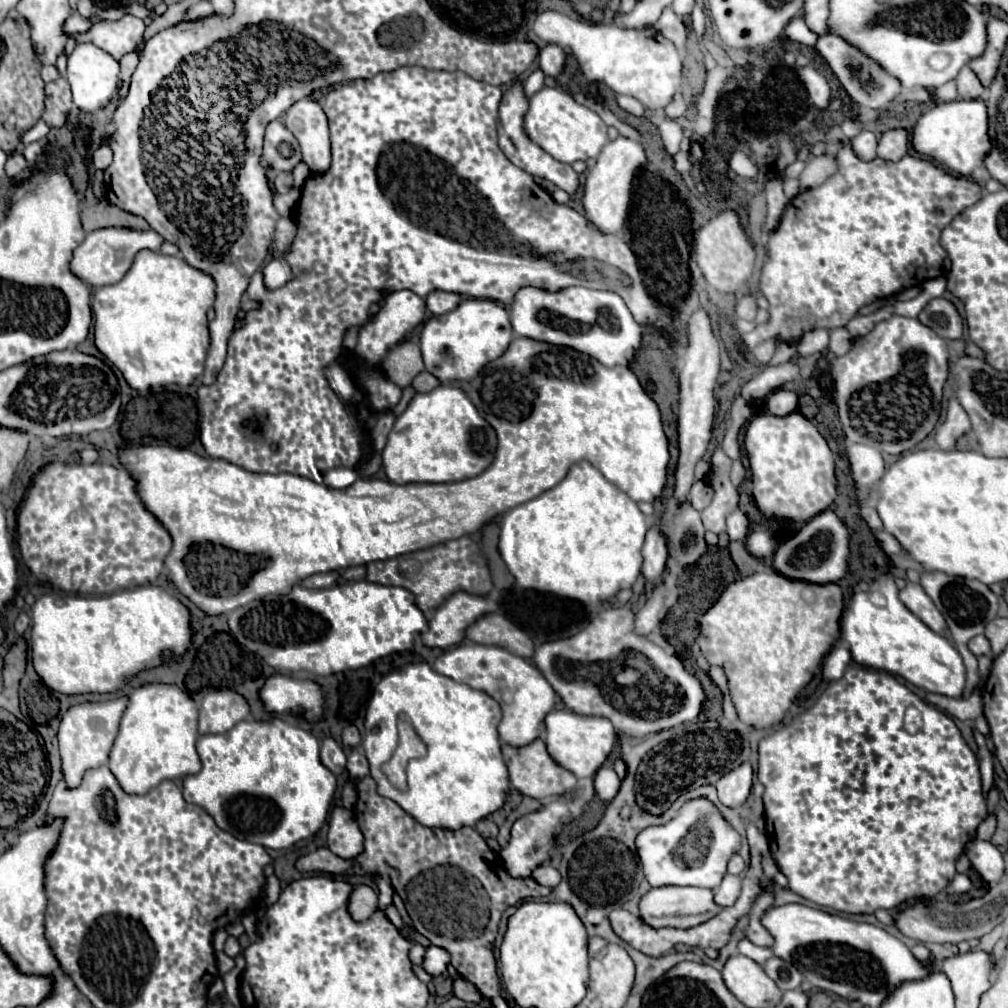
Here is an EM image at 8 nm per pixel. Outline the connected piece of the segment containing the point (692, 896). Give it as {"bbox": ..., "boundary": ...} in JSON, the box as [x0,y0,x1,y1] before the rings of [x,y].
{"bbox":[639,886,721,930],"boundary":[[[663,886],[663,888],[651,888],[647,894],[639,900],[639,916],[647,926],[659,928],[681,928],[689,930],[693,926],[701,926],[713,918],[713,914],[721,912],[721,906],[713,902],[713,890],[711,888],[681,888],[681,886]]]}

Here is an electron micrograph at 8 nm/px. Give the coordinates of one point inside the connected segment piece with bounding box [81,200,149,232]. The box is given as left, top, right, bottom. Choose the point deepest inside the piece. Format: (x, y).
(103, 214)

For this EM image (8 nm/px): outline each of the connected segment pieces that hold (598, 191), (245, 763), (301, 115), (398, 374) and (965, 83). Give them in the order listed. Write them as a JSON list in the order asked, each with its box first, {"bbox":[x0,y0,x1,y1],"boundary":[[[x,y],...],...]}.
[{"bbox":[581,136,645,234],"boundary":[[[619,136],[617,140],[605,144],[605,148],[601,150],[601,154],[597,158],[597,164],[591,170],[587,170],[581,202],[583,202],[587,222],[601,234],[619,234],[621,232],[621,228],[625,224],[627,208],[629,208],[631,182],[633,182],[637,168],[643,164],[645,164],[643,146],[635,140]]]},{"bbox":[183,718,337,848],"boundary":[[[279,718],[271,722],[243,720],[225,734],[205,734],[197,740],[197,754],[201,758],[201,772],[187,776],[183,782],[183,796],[187,802],[205,808],[219,828],[235,838],[261,844],[265,848],[289,848],[321,830],[327,820],[337,778],[319,758],[319,742],[303,728],[295,728]]]},{"bbox":[285,100,331,174],"boundary":[[[299,100],[287,110],[285,126],[299,140],[303,162],[311,174],[325,174],[331,166],[331,142],[323,108],[315,100]]]},{"bbox":[383,342,425,388],"boundary":[[[401,342],[389,350],[383,364],[383,374],[399,388],[411,386],[411,380],[425,370],[421,348],[415,342]]]},{"bbox":[957,66,985,100],"boundary":[[[965,66],[959,72],[959,76],[957,76],[957,88],[959,88],[959,96],[965,98],[965,100],[981,98],[983,92],[985,92],[985,86],[981,84],[977,74],[973,74],[973,70],[969,66]]]}]

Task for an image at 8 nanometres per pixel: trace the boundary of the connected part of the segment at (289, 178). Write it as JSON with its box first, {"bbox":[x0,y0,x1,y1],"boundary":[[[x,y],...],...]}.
{"bbox":[273,172,293,194],"boundary":[[[279,172],[273,186],[279,194],[287,194],[293,188],[293,174],[291,172]]]}

